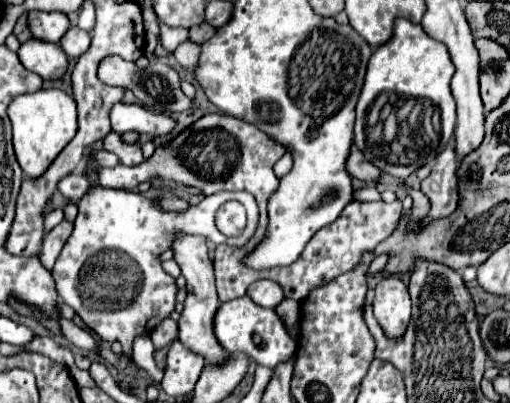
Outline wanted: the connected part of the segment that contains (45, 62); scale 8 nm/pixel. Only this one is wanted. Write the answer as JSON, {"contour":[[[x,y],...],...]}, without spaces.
{"contour":[[[39,39],[25,41],[17,55],[29,71],[41,75],[45,81],[59,81],[69,65],[69,59],[63,53],[61,45],[45,43]]]}

